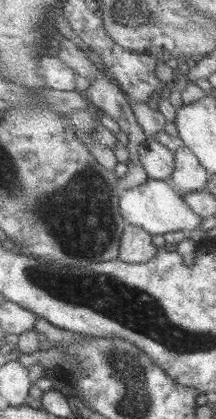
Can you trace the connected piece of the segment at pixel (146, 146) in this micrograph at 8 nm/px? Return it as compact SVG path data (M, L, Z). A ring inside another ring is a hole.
M148 137L138 147L139 161L149 179L167 181L174 173L174 152Z

